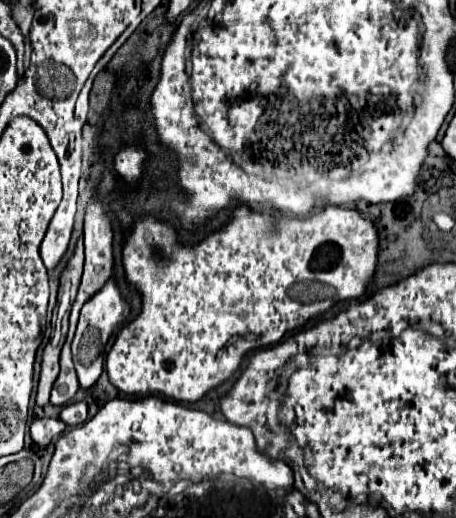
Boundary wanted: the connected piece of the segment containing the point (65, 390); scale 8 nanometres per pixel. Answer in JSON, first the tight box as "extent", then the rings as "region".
{"extent":[50,339,80,405],"region":[[[70,339],[62,347],[60,367],[62,369],[60,369],[60,375],[58,375],[56,383],[54,383],[52,397],[50,397],[52,405],[64,405],[64,403],[68,403],[76,395],[76,391],[80,389],[78,377],[76,377],[76,369],[74,369],[74,363],[72,363],[72,355],[70,355]]]}

